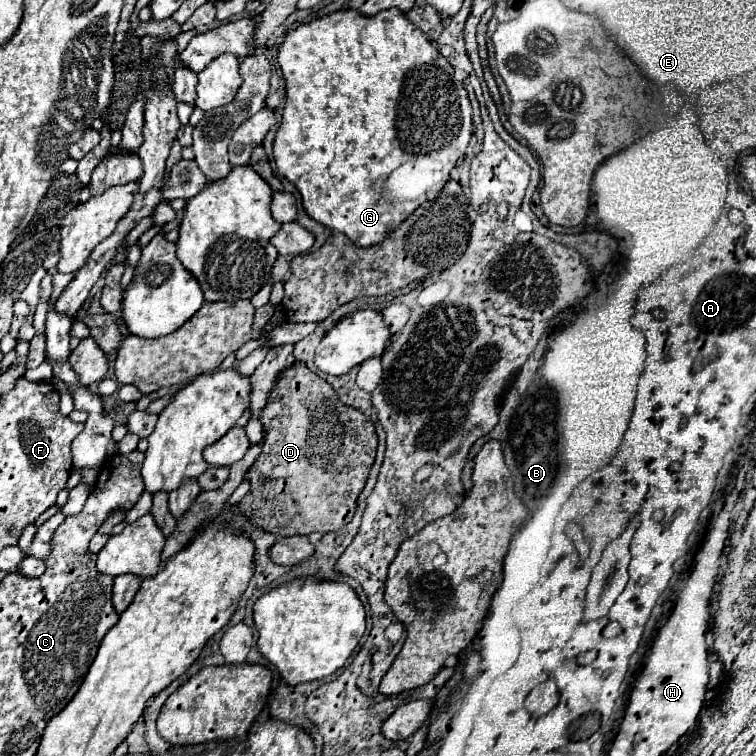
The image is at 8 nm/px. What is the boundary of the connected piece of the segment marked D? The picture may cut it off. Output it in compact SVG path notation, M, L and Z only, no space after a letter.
M294 362L276 378L268 402L260 414L264 444L256 462L246 472L250 492L240 502L246 518L274 536L296 536L312 532L332 532L346 526L356 510L356 500L366 484L368 472L376 458L378 436L374 424L356 408L346 406L336 396L336 390L316 376L304 362Z

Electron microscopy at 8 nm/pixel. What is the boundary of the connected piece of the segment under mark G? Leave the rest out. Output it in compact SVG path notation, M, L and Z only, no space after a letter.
M346 8L302 24L286 34L278 64L286 80L286 106L274 140L278 172L300 190L302 204L314 220L330 230L344 232L358 246L380 244L392 232L392 226L396 228L432 194L424 192L424 196L412 200L418 204L392 202L386 180L396 168L414 160L414 172L424 172L416 180L414 192L430 186L440 190L448 182L452 168L466 154L472 138L468 92L454 78L450 62L398 8L382 10L368 18L358 10Z

